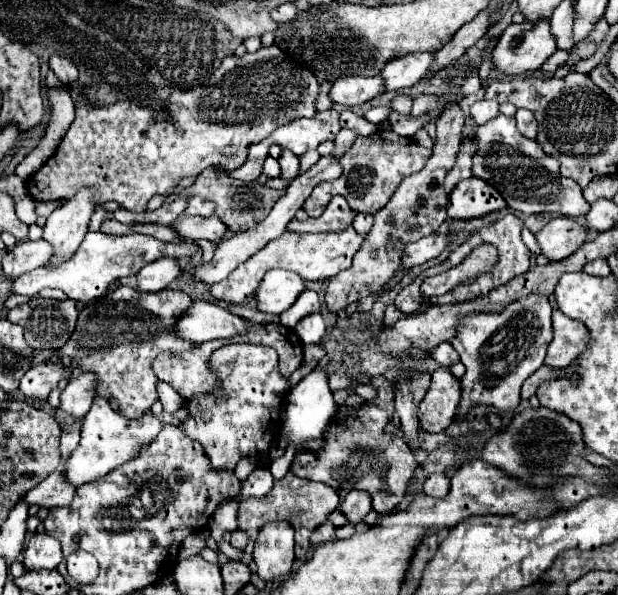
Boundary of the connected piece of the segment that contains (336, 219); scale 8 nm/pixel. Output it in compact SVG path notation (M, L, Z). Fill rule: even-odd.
M334 197L330 201L330 205L326 207L324 215L320 215L316 219L306 219L306 221L292 219L288 229L290 231L302 231L302 233L322 233L322 231L338 233L338 231L344 231L344 227L350 227L356 215L358 215L356 211L350 211L346 199Z

